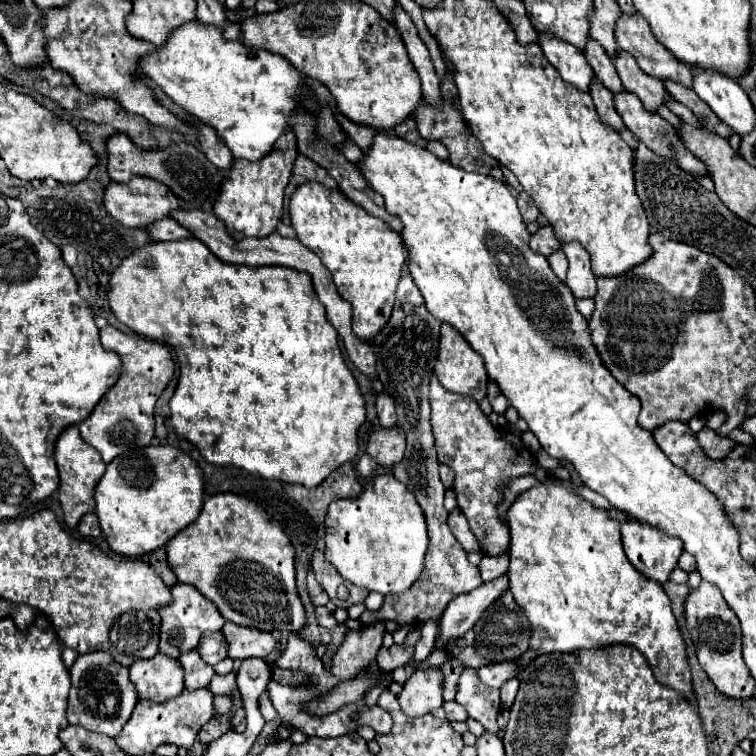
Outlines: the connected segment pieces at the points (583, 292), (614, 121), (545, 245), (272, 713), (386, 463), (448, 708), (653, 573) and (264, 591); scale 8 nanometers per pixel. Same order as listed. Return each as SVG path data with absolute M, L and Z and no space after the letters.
M570 242L562 246L562 250L568 256L570 268L566 284L572 290L574 298L594 298L596 292L596 276L590 268L590 256L584 252L584 248L578 242Z
M594 80L594 88L590 92L592 92L592 100L594 100L594 106L596 106L596 112L598 112L600 120L606 126L614 128L616 132L622 132L624 124L622 124L622 118L616 114L614 94L606 92L606 88L602 88L602 84L598 84L598 80Z
M540 226L532 236L530 236L530 248L542 256L550 256L560 248L560 242L556 240L554 232L550 226Z
M268 692L260 695L260 712L266 722L273 720L277 716L277 712L268 698Z
M378 428L366 446L366 454L376 460L378 468L392 470L394 464L398 464L406 450L406 438L398 428Z
M444 702L442 704L442 708L444 708L444 712L446 712L446 718L448 720L458 720L458 722L464 722L466 718L468 718L468 714L466 714L466 710L458 704L458 702Z
M622 522L622 544L630 564L660 584L670 580L682 554L682 540L642 522Z
M232 492L218 493L202 504L198 520L178 532L168 544L168 566L176 574L178 582L192 584L202 596L218 606L222 616L240 626L252 626L258 630L290 634L298 632L304 624L304 608L294 586L294 548L280 524L252 500Z

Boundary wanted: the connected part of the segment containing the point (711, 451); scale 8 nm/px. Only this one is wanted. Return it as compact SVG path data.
M702 428L698 434L698 442L702 444L702 448L706 448L706 454L712 460L722 460L728 456L728 452L734 448L734 442L728 436L720 436L718 430L712 428Z

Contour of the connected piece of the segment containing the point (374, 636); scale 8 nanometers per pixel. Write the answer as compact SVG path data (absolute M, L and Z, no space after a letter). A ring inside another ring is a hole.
M376 620L362 630L348 632L332 658L332 674L344 680L358 676L378 654L384 638L384 622Z

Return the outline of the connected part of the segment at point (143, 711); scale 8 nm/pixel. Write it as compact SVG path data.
M208 688L194 690L194 692L182 692L174 700L168 700L166 704L154 704L154 702L138 702L130 720L122 728L120 736L116 738L116 744L124 754L152 754L160 744L174 744L178 748L190 750L196 734L200 728L210 722L216 716L214 710L214 694Z

